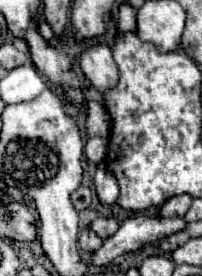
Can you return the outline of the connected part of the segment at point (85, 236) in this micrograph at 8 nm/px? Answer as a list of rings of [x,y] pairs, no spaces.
[[[82,229],[82,231],[80,231],[80,237],[78,237],[78,243],[80,243],[80,249],[82,249],[82,251],[94,253],[94,251],[102,245],[102,239],[100,239],[98,235],[94,235],[92,231]]]

